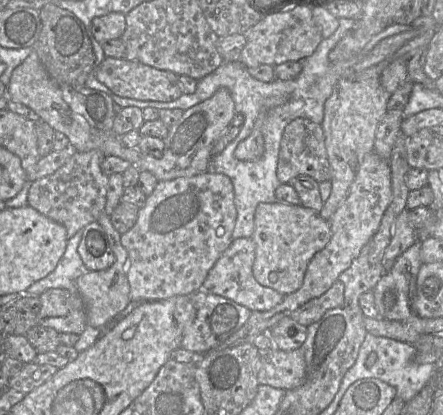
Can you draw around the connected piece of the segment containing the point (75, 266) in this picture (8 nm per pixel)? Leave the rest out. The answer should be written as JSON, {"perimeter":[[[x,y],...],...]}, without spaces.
{"perimeter":[[[79,230],[71,239],[68,239],[66,250],[53,272],[25,291],[17,293],[23,297],[39,297],[49,289],[66,289],[71,293],[79,293],[77,280],[89,271],[78,253],[82,233],[83,230]]]}

